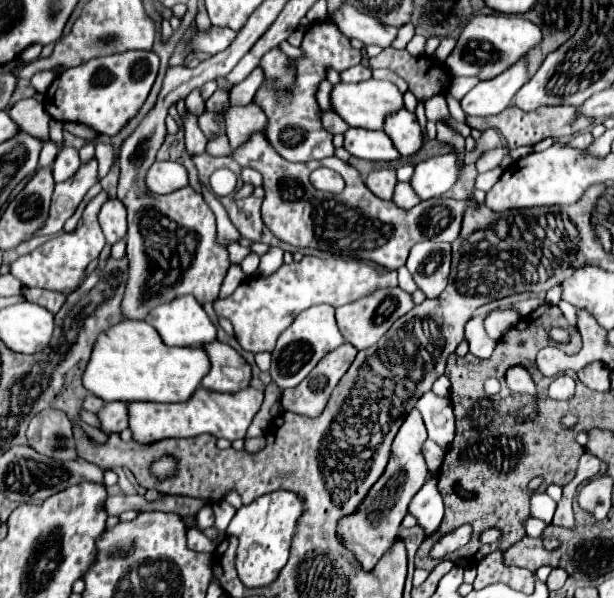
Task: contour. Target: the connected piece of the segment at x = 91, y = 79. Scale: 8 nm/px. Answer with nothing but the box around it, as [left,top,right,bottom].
[44,50,160,136]

